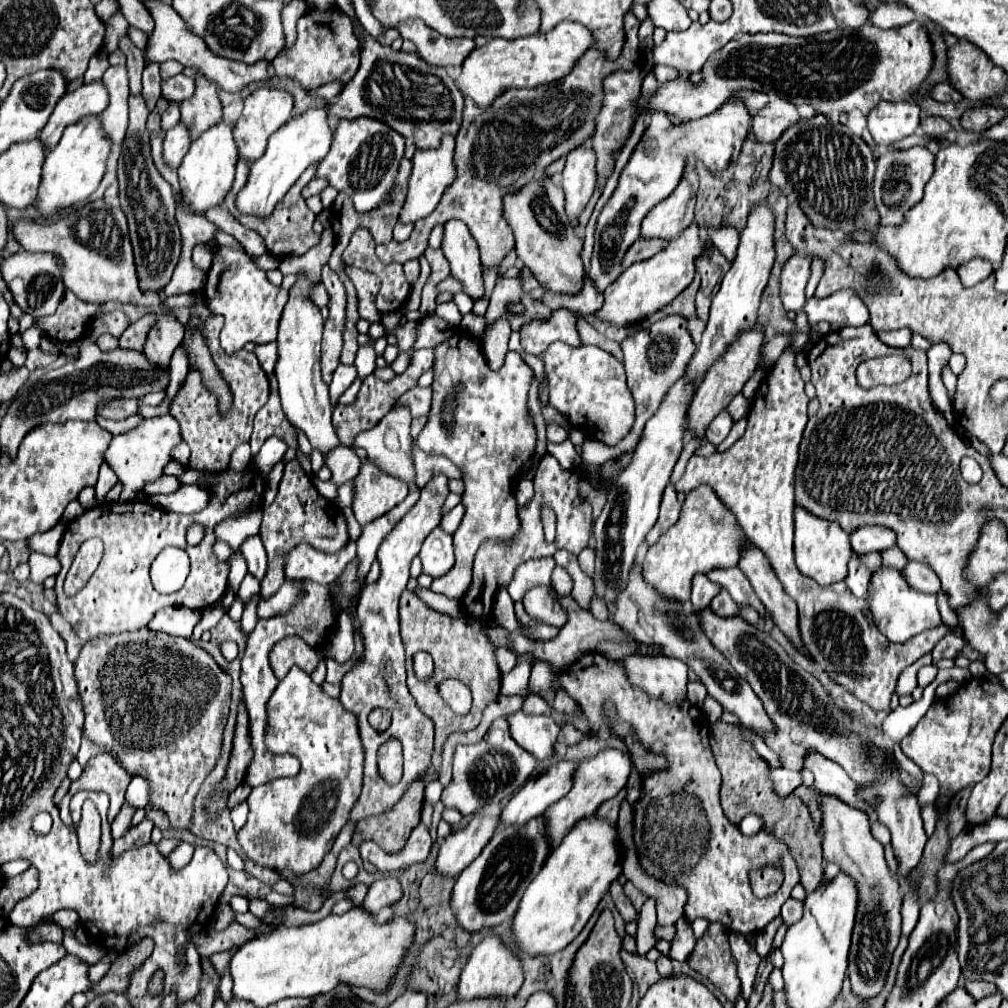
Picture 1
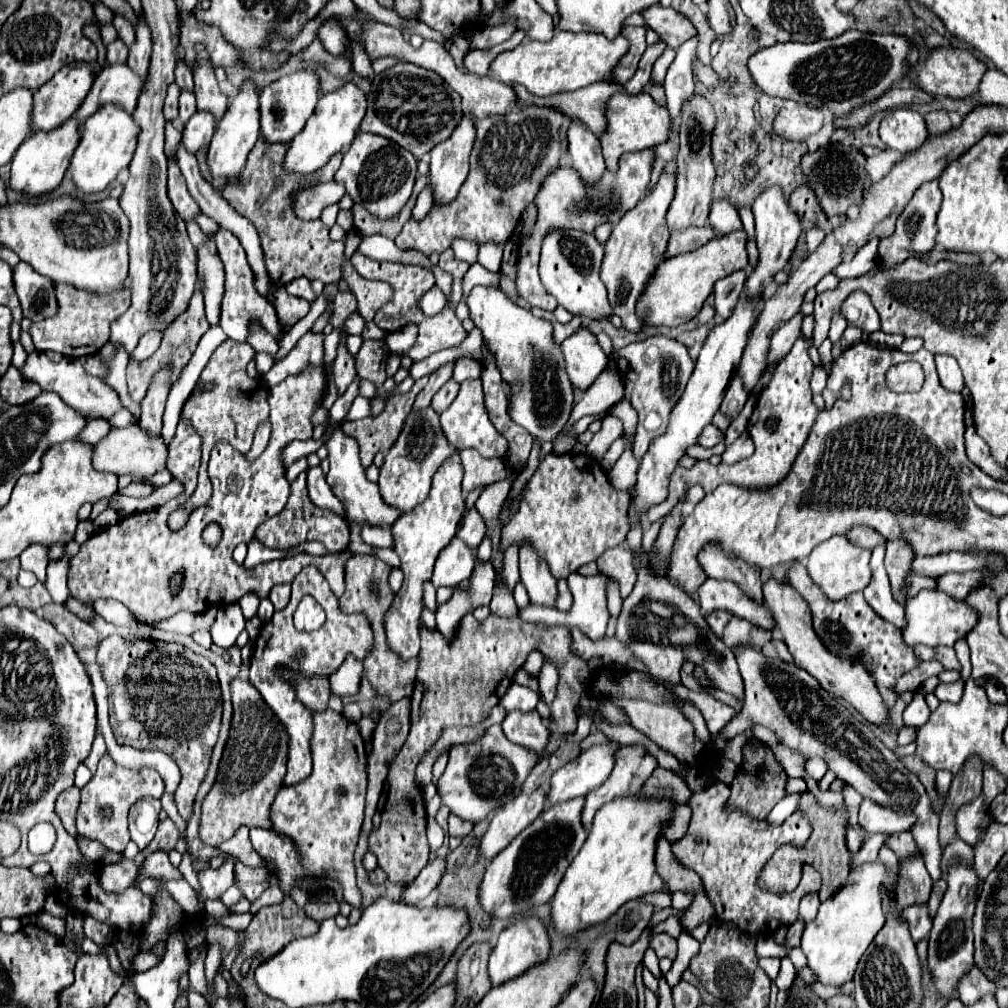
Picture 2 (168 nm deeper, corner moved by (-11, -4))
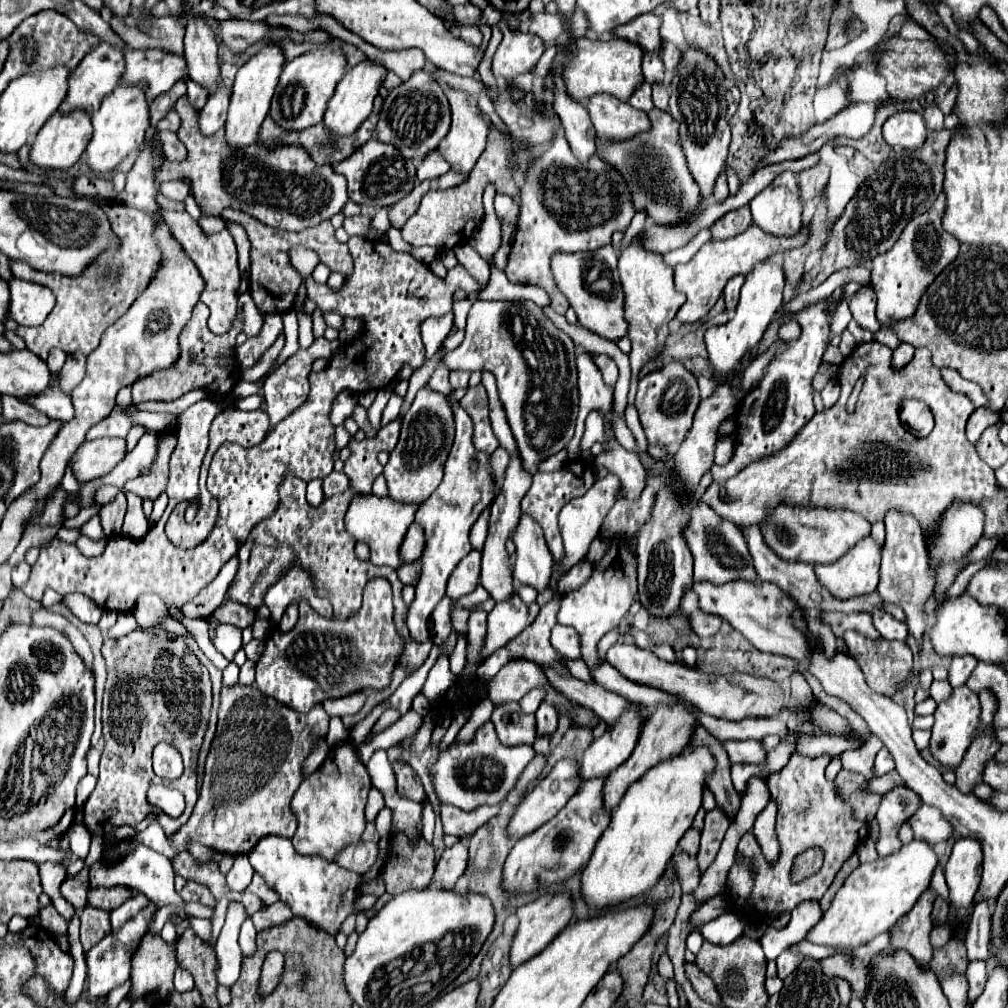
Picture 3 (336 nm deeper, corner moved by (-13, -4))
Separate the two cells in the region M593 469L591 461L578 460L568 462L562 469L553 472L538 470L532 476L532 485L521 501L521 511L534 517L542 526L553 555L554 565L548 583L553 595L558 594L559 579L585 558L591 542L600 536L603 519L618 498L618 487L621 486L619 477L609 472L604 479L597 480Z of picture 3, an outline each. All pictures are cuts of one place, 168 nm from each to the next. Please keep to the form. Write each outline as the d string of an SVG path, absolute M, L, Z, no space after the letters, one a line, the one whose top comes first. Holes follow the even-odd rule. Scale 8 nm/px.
M578 460L578 462L568 462L562 469L553 472L538 470L538 473L532 476L532 485L521 501L521 511L526 512L530 517L534 517L542 526L554 562L560 561L564 554L564 544L558 527L559 514L572 498L582 497L593 486L597 480L593 469L591 461Z
M609 472L604 479L595 480L593 486L582 497L572 498L570 503L563 507L559 514L558 527L564 544L564 554L560 561L554 562L548 583L548 588L553 595L558 594L559 579L585 558L591 542L595 537L600 536L603 519L617 501L619 486L621 486L619 477Z

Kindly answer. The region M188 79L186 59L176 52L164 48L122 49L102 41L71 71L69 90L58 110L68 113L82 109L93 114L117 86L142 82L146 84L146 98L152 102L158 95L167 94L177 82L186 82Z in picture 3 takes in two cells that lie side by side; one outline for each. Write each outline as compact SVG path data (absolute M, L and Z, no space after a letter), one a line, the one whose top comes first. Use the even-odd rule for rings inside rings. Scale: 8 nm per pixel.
M102 41L91 51L79 66L71 71L68 84L69 90L63 99L59 112L68 113L74 109L82 109L92 113L99 109L103 99L120 85L120 79L126 67L125 49L114 47L114 44Z
M164 48L125 49L126 67L120 85L146 84L146 98L154 101L177 82L188 80L184 56Z

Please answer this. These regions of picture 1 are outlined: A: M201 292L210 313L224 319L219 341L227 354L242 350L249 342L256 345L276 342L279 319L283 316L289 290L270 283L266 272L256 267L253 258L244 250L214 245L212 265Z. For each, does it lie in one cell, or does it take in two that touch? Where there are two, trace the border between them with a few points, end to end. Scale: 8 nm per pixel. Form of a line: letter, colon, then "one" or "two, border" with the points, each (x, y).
A: one

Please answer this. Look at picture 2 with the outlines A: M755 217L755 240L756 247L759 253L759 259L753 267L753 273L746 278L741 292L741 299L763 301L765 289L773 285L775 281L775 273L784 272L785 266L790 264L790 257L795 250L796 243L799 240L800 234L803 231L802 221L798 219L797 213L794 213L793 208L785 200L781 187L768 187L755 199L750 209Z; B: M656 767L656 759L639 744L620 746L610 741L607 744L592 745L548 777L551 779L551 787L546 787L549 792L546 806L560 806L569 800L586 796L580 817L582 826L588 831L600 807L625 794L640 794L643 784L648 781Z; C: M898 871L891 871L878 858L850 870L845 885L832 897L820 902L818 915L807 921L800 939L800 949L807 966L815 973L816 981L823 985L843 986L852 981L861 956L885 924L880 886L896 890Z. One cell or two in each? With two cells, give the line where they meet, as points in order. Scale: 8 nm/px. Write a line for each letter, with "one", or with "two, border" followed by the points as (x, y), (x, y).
A: one
B: two, border (620, 746), (613, 755), (612, 769), (606, 778), (586, 796)
C: one

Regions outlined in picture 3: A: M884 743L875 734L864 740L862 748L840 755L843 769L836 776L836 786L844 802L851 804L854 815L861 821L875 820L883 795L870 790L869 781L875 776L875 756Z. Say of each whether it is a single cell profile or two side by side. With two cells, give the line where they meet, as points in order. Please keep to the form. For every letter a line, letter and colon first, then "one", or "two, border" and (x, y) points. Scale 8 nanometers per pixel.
A: two, border (843, 769), (847, 768), (858, 772), (868, 781)

